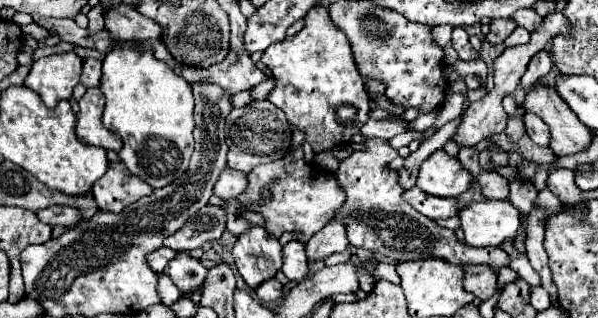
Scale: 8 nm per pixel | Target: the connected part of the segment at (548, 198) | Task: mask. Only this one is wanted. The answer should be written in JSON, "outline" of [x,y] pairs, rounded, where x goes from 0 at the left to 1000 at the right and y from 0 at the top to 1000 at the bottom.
{"outline":[[[908,594],[908,601],[901,601],[901,613],[898,613],[898,632],[895,632],[898,645],[905,645],[911,664],[915,664],[915,682],[918,676],[925,676],[928,664],[935,664],[938,651],[941,651],[941,638],[918,601],[918,594]]]}

